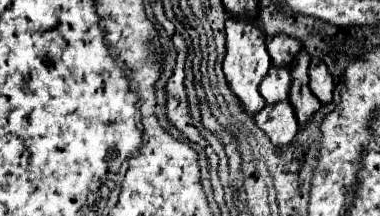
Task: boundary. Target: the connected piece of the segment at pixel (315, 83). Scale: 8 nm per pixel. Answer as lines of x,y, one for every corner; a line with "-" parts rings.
312,59
310,67
308,67
308,75
310,75
312,93
320,99
322,105
328,105
332,101
334,81
332,81
332,75
328,73
326,65
320,59

